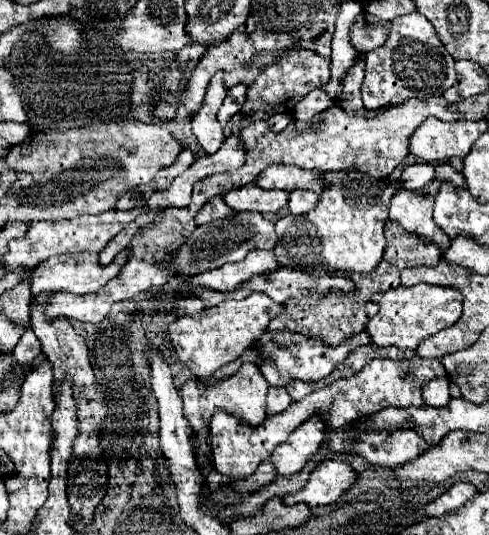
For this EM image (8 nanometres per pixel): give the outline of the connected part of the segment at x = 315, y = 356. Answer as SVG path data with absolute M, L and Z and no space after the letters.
M265 332L265 336L261 336L261 340L255 344L257 348L265 348L265 352L269 352L269 360L273 360L273 364L263 364L261 366L261 372L265 376L265 380L271 384L271 386L287 386L289 384L289 378L295 380L303 380L303 382L317 382L325 376L329 376L333 372L333 368L345 360L347 352L357 348L357 346L363 346L363 344L369 344L369 334L367 332L361 332L361 334L355 334L351 336L349 340L345 340L341 346L337 348L327 348L319 342L319 338L309 338L309 336L301 336L301 334L291 334L291 332Z

